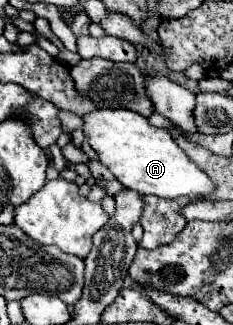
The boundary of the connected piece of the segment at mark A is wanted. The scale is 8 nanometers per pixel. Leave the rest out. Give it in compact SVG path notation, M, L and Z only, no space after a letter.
M101 108L83 116L83 120L83 132L91 148L99 154L99 162L103 162L125 188L169 200L205 200L217 188L217 184L179 148L175 138L167 130L151 126L145 116L131 110Z

